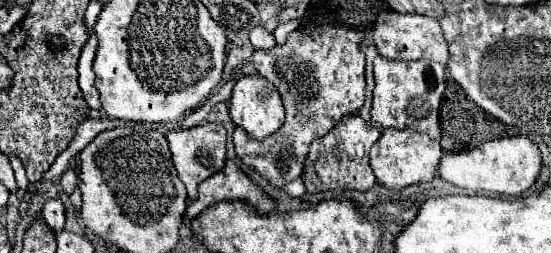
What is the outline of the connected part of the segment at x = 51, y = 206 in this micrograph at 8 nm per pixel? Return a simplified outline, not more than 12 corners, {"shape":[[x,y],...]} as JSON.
{"shape":[[48,199],[42,219],[60,233],[66,223],[64,203]]}

